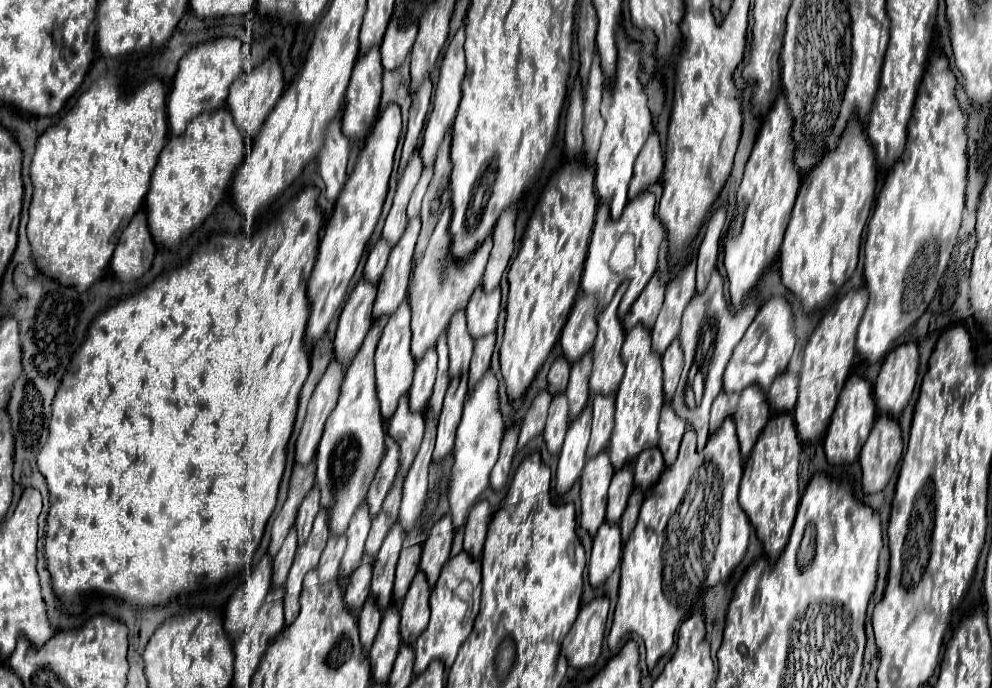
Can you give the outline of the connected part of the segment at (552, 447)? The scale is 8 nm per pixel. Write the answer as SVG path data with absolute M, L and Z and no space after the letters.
M557 393L553 397L553 403L549 407L549 417L547 417L547 425L543 431L545 443L549 453L559 453L561 451L561 443L565 439L565 431L569 425L569 417L567 417L567 397L563 393Z

